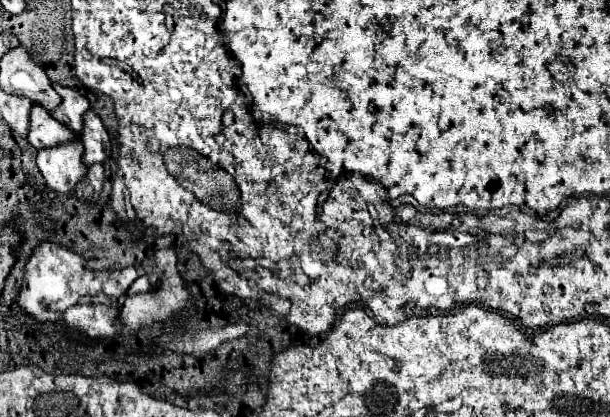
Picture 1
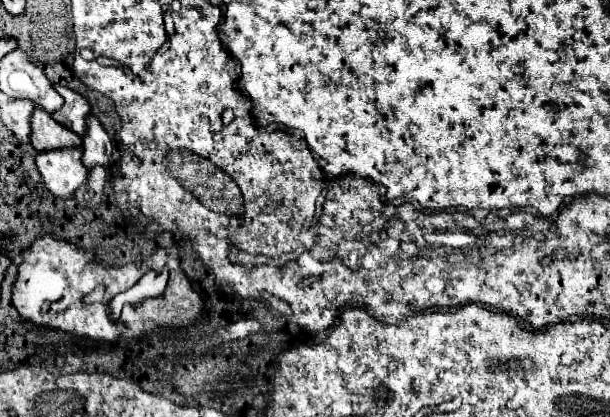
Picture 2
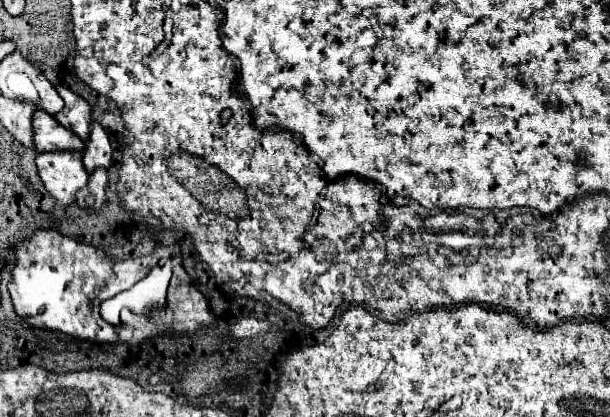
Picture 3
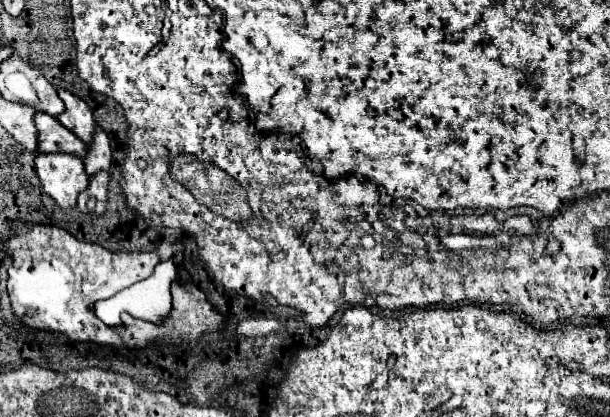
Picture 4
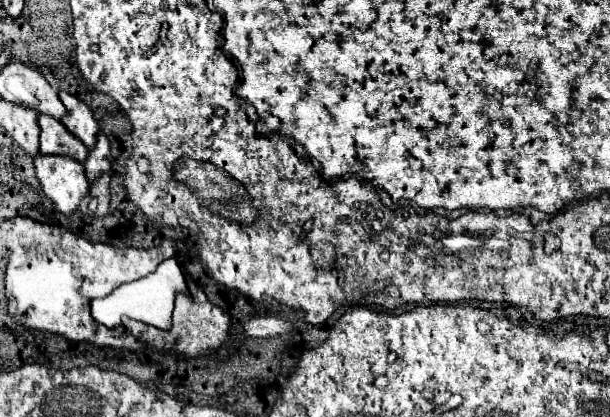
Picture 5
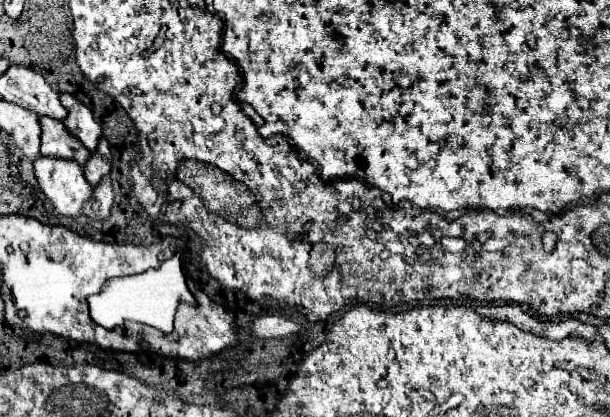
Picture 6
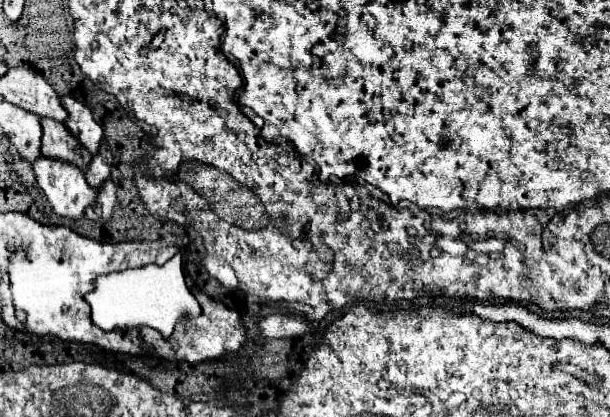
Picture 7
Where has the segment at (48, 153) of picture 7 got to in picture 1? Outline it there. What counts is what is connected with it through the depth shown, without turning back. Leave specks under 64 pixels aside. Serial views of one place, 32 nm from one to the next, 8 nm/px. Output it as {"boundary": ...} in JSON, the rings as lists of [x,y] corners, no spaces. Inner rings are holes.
{"boundary":[[[32,104],[28,142],[36,150],[60,146],[60,144],[66,144],[66,142],[70,142],[74,138],[76,138],[76,134],[68,126],[54,120],[48,110],[40,108],[40,104]]]}

